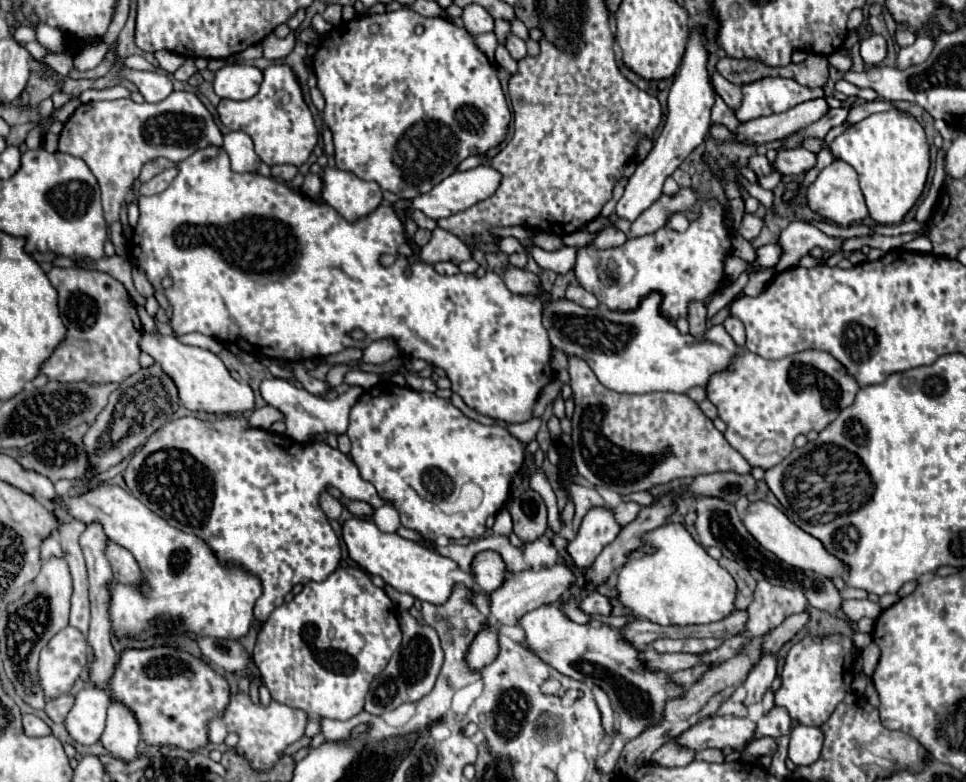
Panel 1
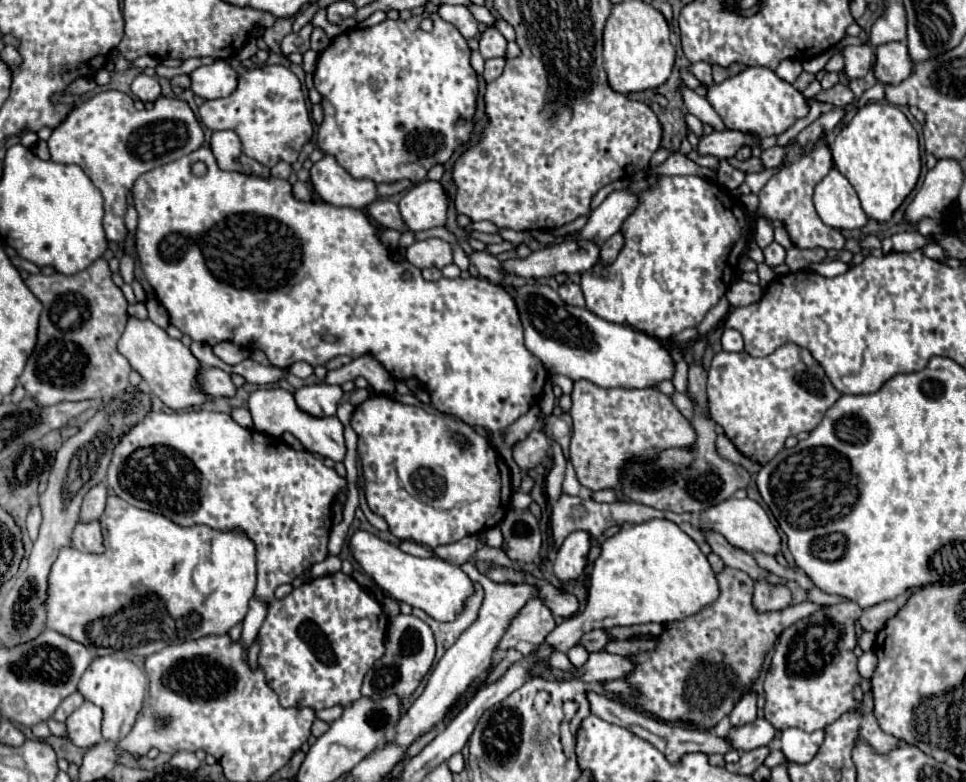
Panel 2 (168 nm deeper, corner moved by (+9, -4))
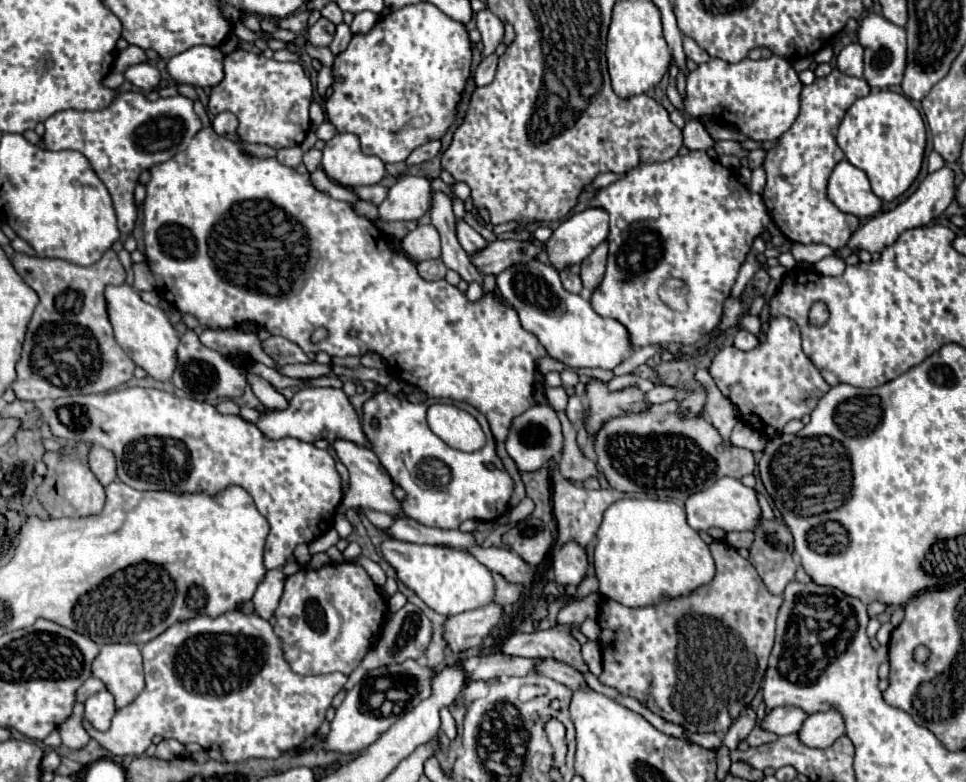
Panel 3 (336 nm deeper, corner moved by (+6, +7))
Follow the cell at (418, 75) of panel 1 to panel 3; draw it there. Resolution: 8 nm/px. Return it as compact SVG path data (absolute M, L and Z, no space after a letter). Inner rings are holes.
M426 1L402 7L398 11L388 13L386 17L382 17L370 33L354 35L350 45L346 47L346 51L342 51L334 59L332 71L336 77L340 77L340 81L336 81L332 85L334 93L326 101L326 115L340 133L358 135L360 143L362 143L362 151L366 155L376 155L384 163L404 161L406 157L402 157L402 155L406 151L410 153L416 149L416 147L412 147L412 143L414 143L414 139L418 139L418 135L420 137L424 135L424 139L440 139L446 133L446 129L452 125L454 115L456 115L456 103L460 101L466 79L470 77L470 61L472 61L470 39L468 39L466 27L462 23L450 19L436 5L430 5ZM422 113L426 113L430 117L430 125L416 127L416 129L410 127L408 131L412 135L412 141L410 141L410 145L406 145L406 149L402 149L402 141L398 141L400 131L408 123L414 123L418 117L422 117Z

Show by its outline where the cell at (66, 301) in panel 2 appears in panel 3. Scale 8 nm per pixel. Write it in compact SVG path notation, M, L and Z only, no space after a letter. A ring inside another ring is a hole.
M112 249L106 251L100 261L96 261L94 265L88 265L88 267L74 265L74 263L62 261L62 259L30 257L26 253L14 253L12 265L18 271L18 275L26 281L26 285L32 287L36 291L36 295L40 297L40 303L36 305L36 311L34 311L32 321L28 325L26 341L22 345L22 357L16 365L18 377L12 383L16 399L42 401L42 399L58 399L64 395L106 393L106 391L112 391L114 387L132 379L136 365L116 343L114 333L112 333L112 325L110 325L108 313L106 313L106 301L104 301L104 287L110 283L110 279L126 279L126 269L122 267L116 251L112 251ZM44 323L60 323L62 331L54 333L52 341L42 339L40 329Z

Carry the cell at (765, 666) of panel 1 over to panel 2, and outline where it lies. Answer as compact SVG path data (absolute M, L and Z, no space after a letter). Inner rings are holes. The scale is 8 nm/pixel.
M753 690L745 692L745 696L735 704L731 716L731 726L741 726L749 724L757 718L757 694Z

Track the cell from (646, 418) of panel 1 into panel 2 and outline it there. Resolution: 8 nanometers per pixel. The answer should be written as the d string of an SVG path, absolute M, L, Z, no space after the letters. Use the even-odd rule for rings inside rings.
M575 380L571 400L573 436L569 458L577 480L591 492L619 486L625 464L655 460L659 452L667 448L691 448L697 438L693 424L677 410L673 400L657 388L605 390L589 380Z

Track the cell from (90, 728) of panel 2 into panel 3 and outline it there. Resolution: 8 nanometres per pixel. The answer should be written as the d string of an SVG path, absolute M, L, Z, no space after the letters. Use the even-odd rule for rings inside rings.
M100 691L96 695L92 695L86 701L86 713L84 717L98 729L98 731L108 731L112 717L116 715L116 705L114 705L114 697L108 691Z

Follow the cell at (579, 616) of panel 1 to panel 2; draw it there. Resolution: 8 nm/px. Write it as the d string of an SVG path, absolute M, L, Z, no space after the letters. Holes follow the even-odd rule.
M576 644L567 652L567 656L575 667L581 667L586 663L589 653L583 646Z

